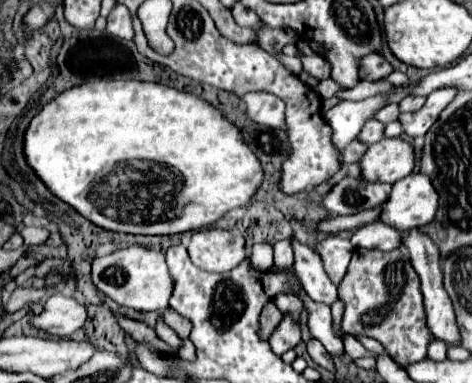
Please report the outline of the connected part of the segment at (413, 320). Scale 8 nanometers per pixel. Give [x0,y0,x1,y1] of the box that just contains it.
[339,251,433,367]

